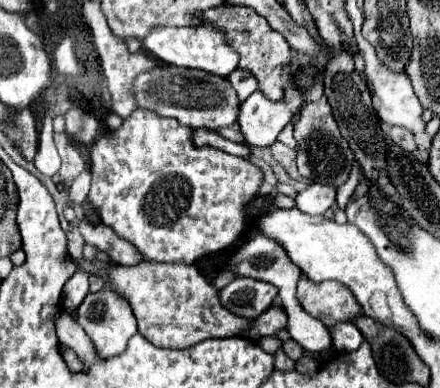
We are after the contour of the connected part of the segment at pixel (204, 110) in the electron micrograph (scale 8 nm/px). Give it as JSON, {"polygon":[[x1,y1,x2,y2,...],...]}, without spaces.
{"polygon":[[161,64,153,70,139,74,133,80,133,96,137,108,151,110,163,118,175,118,183,126,191,128,225,128,235,124,235,112,239,112,239,104,235,104,235,92,231,92,225,78,185,66]]}

